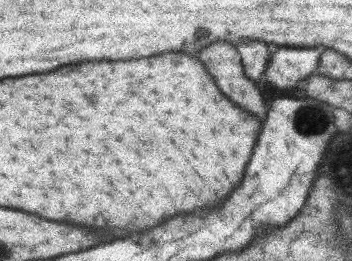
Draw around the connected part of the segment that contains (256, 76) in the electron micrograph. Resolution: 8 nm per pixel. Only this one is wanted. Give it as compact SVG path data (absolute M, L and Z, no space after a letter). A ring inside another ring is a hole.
M241 40L236 48L243 57L244 72L253 80L262 82L269 59L272 58L271 46L257 40Z

